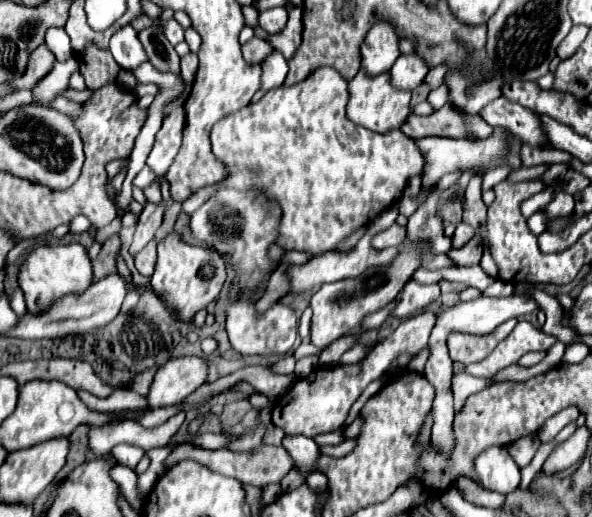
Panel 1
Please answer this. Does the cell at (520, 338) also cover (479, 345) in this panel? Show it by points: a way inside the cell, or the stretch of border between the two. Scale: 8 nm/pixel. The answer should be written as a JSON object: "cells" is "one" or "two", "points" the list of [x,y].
{"cells":"two","points":[[453,362],[475,364],[480,362],[480,360],[484,360],[502,340],[505,340],[513,332],[519,319]]}

